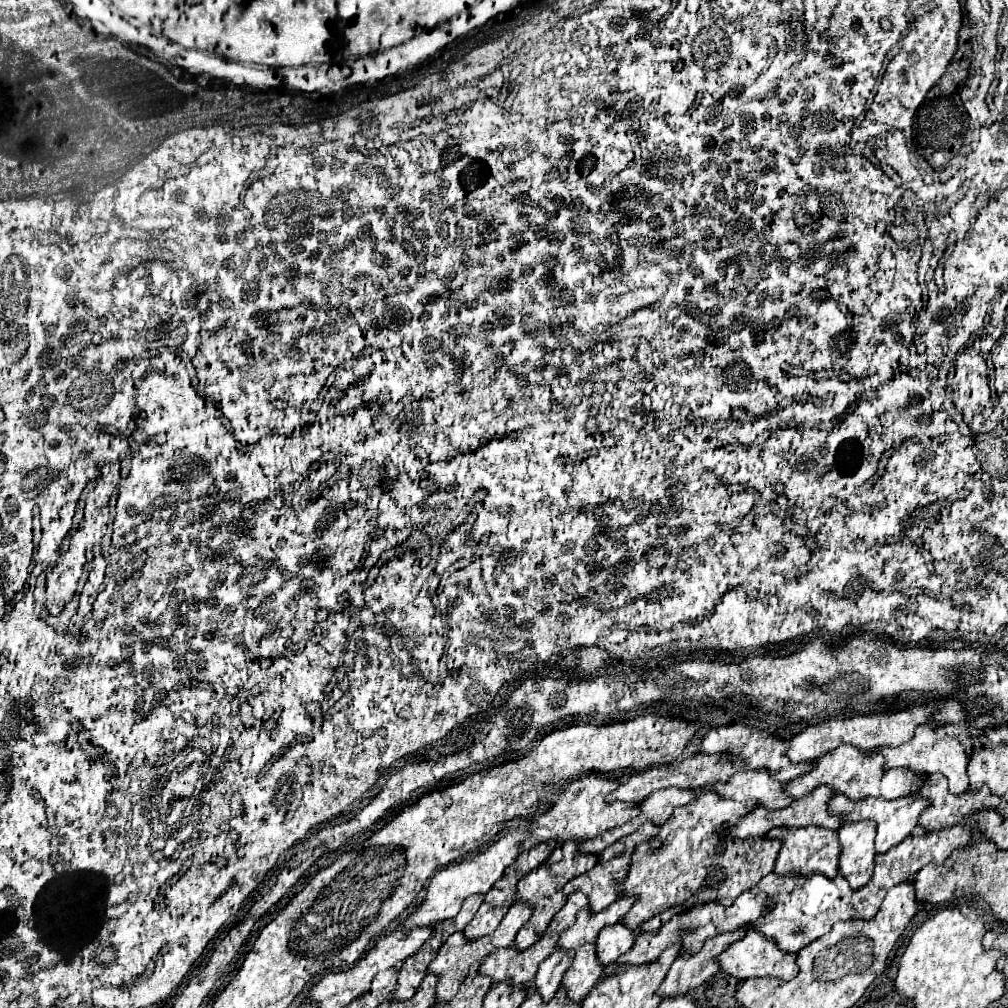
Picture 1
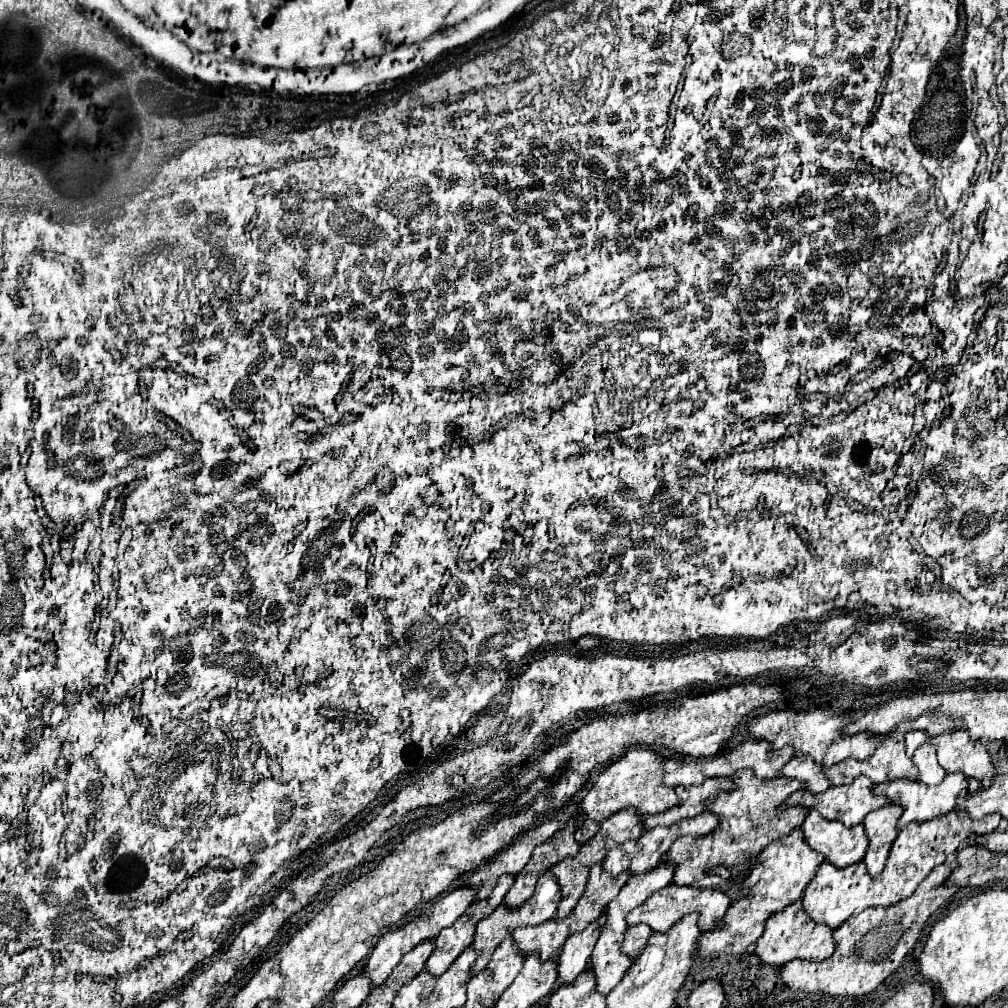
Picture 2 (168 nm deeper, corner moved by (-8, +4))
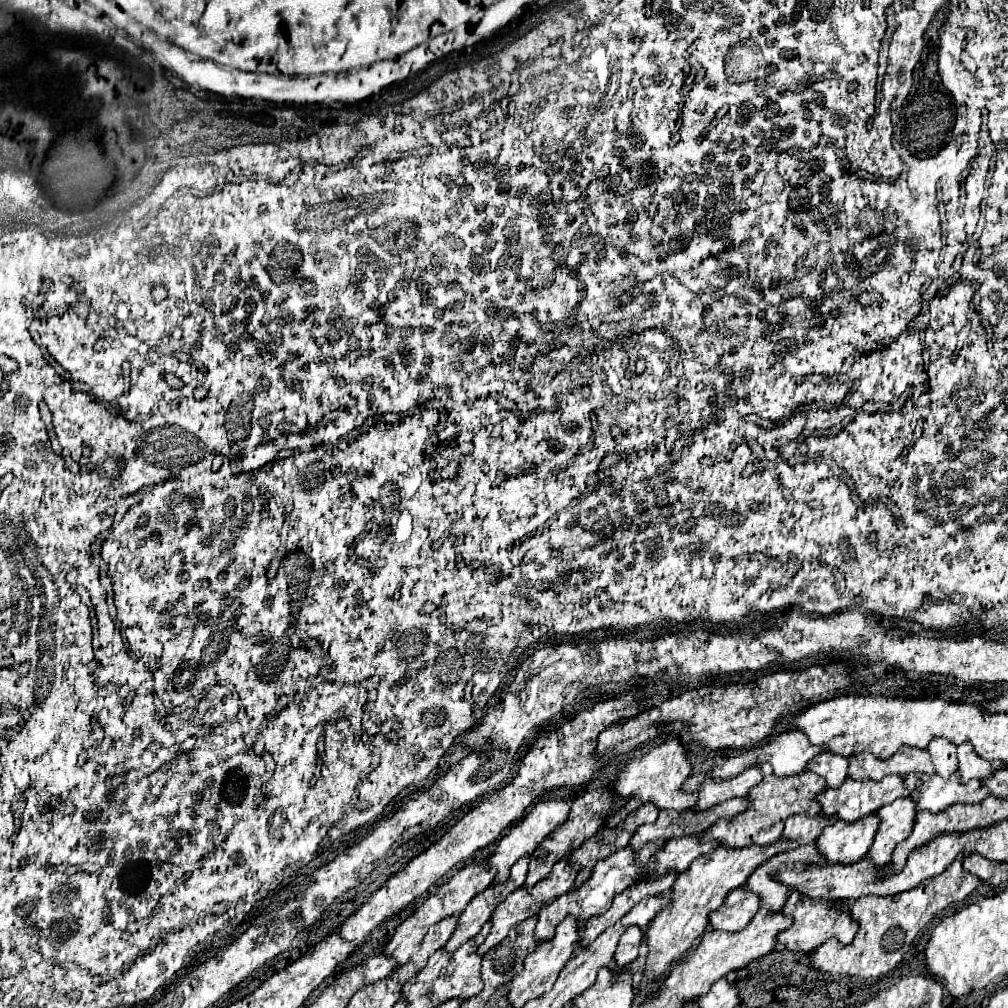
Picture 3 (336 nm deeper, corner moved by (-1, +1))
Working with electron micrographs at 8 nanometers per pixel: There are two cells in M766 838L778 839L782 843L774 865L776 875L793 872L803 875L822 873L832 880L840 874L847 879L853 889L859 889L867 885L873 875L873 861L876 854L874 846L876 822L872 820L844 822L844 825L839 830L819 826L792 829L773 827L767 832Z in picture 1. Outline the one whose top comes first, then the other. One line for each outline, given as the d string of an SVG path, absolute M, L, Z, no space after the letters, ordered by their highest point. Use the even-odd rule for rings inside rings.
M872 820L844 822L844 825L836 830L836 838L840 843L839 874L847 879L853 889L864 887L871 880L874 871L876 822Z
M819 826L792 829L773 827L767 832L766 838L778 839L782 843L774 865L776 875L785 875L793 872L803 875L822 873L832 880L839 874L840 843L838 838L836 838L836 830Z

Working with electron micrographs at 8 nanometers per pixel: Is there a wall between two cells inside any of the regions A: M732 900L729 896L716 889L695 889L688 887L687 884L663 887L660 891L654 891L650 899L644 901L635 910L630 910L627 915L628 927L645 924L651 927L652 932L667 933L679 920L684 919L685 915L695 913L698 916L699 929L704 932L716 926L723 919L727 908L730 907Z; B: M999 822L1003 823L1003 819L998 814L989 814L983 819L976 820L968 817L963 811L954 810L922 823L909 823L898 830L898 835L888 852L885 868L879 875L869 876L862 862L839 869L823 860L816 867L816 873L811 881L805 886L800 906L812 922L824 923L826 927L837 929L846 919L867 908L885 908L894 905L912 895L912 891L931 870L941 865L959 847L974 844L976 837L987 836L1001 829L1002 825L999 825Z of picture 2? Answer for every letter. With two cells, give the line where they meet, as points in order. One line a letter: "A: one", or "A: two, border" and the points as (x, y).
A: one
B: one

